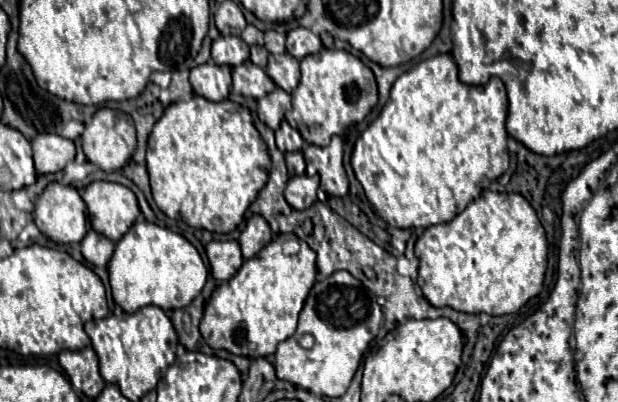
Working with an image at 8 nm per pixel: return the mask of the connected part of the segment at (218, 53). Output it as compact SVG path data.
M221 36L213 42L211 58L215 64L237 66L249 60L249 46L237 36Z

